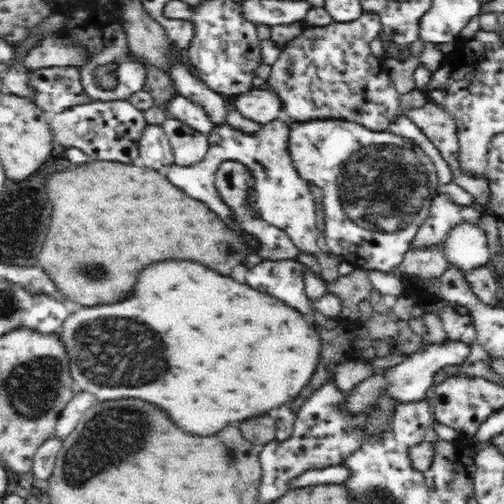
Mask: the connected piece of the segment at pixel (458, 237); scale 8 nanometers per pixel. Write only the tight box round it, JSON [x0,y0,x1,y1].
[443,223,492,272]

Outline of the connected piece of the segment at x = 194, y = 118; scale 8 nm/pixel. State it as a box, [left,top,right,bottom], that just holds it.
[165,94,215,135]

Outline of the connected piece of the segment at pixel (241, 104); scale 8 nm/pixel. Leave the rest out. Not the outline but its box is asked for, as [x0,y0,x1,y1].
[232,88,283,125]

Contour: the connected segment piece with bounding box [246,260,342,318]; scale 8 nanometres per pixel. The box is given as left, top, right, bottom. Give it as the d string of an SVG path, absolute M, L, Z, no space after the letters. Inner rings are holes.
M282 260L278 262L262 261L257 266L254 266L254 268L248 269L248 272L246 272L246 284L250 284L254 290L260 290L264 294L270 294L270 296L282 300L290 308L296 308L300 314L306 314L310 318L316 312L320 312L320 314L324 314L328 318L338 318L342 310L340 298L330 293L319 300L314 300L314 302L308 298L304 279L302 278L304 268L306 267L297 260Z

